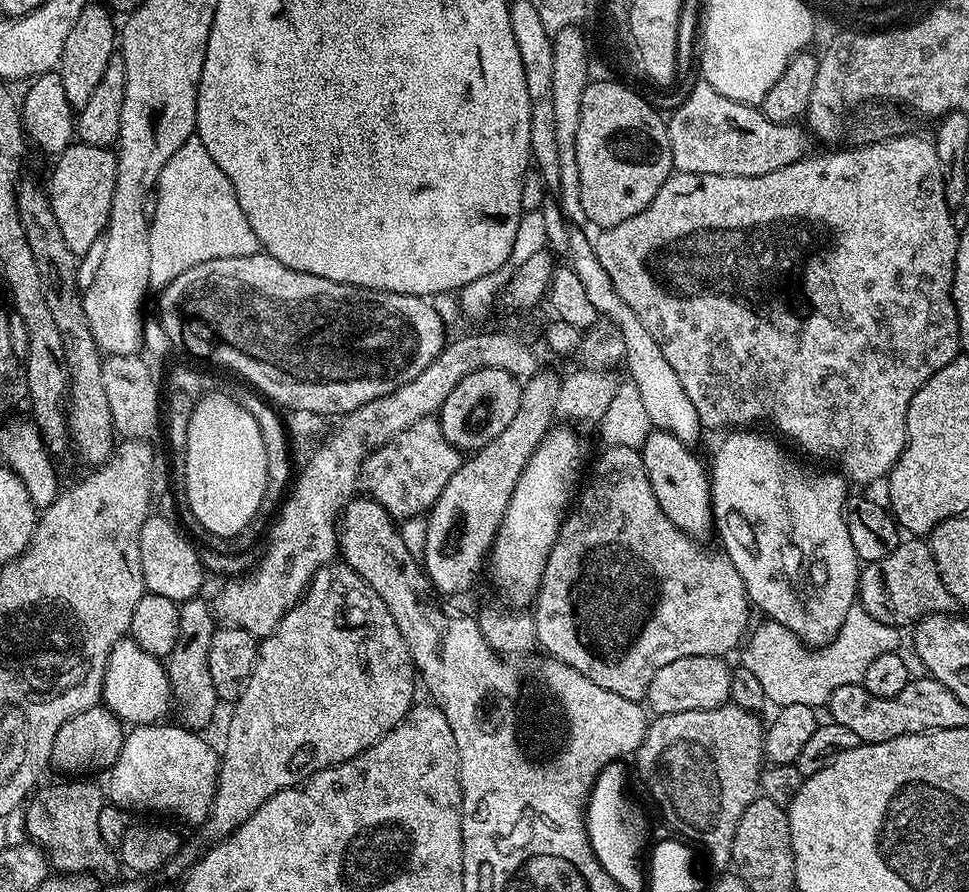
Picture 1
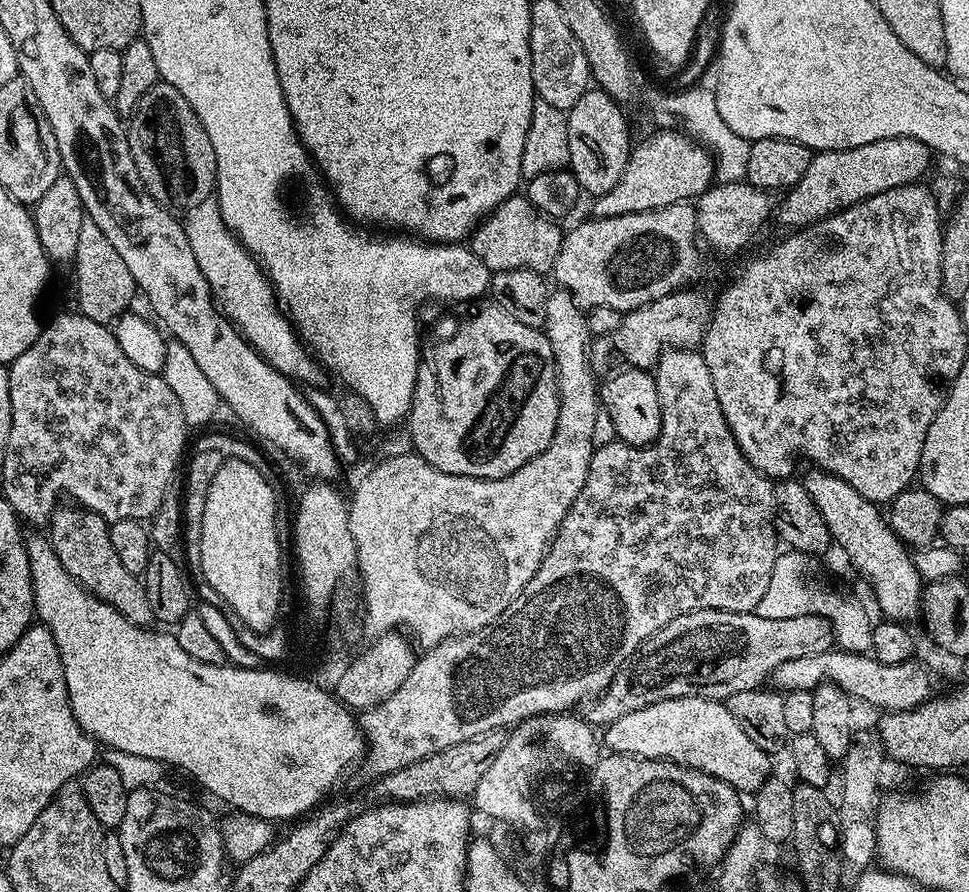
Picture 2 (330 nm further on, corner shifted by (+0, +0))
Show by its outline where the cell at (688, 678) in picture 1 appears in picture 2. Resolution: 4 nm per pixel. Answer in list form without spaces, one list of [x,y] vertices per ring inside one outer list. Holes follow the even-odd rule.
[[[829,650],[810,658],[782,662],[782,666],[774,669],[770,677],[771,687],[781,693],[794,690],[811,692],[825,681],[836,684],[849,698],[856,699],[857,696],[862,703],[873,704],[884,712],[916,708],[932,699],[938,692],[935,674],[920,661],[920,658],[897,664],[883,664],[875,660],[871,654],[843,650]]]

